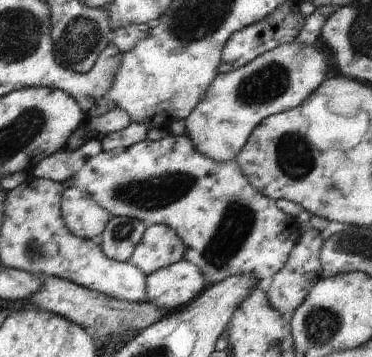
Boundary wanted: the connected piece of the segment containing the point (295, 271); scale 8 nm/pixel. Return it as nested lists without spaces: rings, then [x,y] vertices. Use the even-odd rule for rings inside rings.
[[[283,199],[276,200],[276,205],[280,211],[296,218],[299,230],[301,231],[300,239],[291,249],[285,266],[283,266],[270,281],[266,282],[266,293],[267,298],[269,298],[269,304],[273,306],[281,316],[290,317],[293,312],[305,302],[307,294],[313,290],[313,286],[323,277],[320,252],[324,240],[321,239],[320,232],[315,232],[315,230],[309,226],[309,220],[311,220],[312,214],[309,214],[302,206]]]

